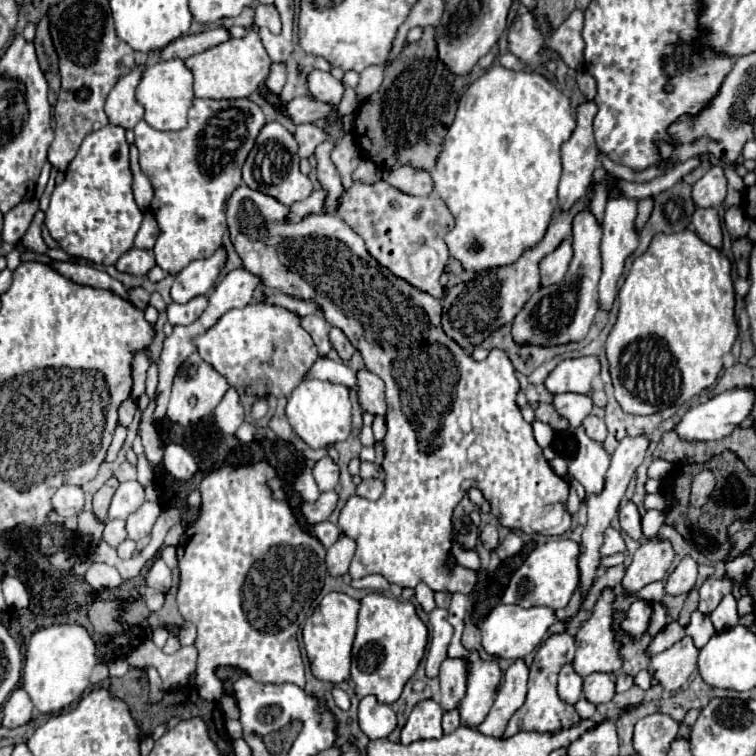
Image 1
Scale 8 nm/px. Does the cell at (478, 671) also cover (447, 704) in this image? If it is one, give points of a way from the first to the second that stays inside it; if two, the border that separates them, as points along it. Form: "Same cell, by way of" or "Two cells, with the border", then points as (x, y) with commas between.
Two cells, with the border (448, 657), (463, 659), (468, 672), (466, 696), (461, 700), (458, 708)

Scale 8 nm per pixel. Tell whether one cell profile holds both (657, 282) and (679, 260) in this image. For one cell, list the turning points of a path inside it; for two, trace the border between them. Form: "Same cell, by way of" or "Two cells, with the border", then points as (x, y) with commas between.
Same cell, by way of (662, 269)

